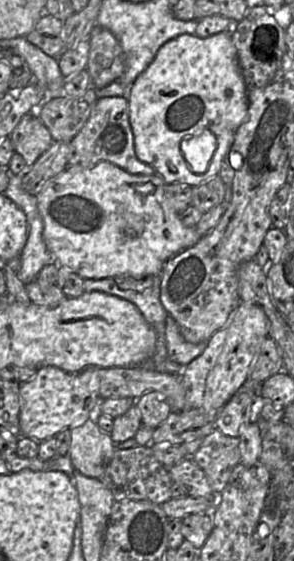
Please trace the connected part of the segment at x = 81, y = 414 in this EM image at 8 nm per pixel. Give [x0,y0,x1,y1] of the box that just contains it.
[20,366,100,442]

